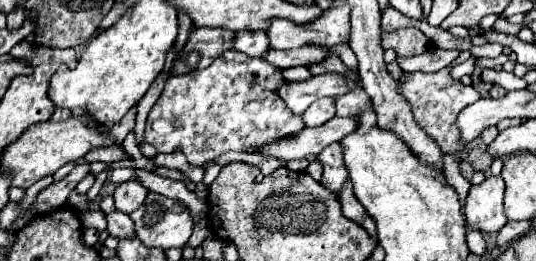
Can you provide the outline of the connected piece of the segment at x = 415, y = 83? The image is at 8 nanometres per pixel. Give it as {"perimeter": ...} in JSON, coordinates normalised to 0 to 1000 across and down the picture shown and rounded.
{"perimeter":[[[828,261],[810,284],[795,284],[795,276],[761,284],[757,314],[746,322],[746,352],[765,391],[769,437],[772,437],[772,460],[780,467],[780,483],[813,536],[813,552],[825,567],[825,582],[851,598],[854,621],[866,621],[873,567],[858,529],[858,490],[851,483],[851,444],[873,398],[884,398],[888,383],[896,383],[896,360],[884,345],[884,330],[866,330],[858,307],[847,307],[840,291],[840,261]]]}

